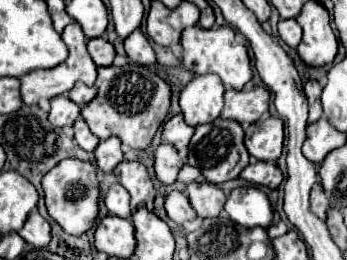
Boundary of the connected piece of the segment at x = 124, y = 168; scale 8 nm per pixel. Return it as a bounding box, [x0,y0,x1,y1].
[118,161,154,211]

